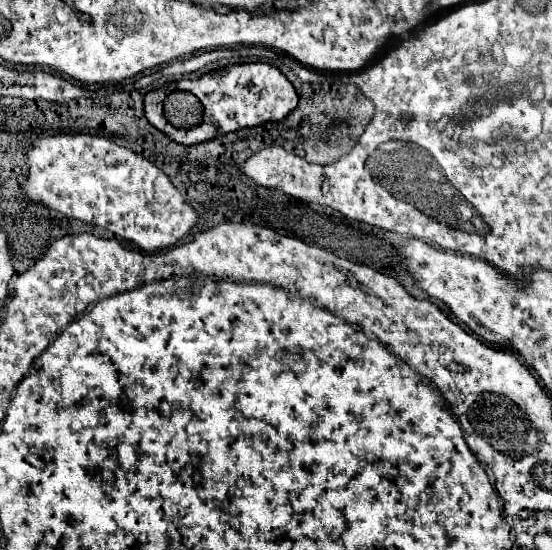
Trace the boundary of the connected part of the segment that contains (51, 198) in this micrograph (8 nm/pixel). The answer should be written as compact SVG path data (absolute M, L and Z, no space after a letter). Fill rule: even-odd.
M44 136L28 150L28 182L24 194L36 202L46 204L66 216L78 218L86 224L96 224L110 230L124 240L138 244L144 252L162 252L182 240L198 222L198 214L184 202L180 192L172 186L168 176L146 158L128 148L98 136Z

